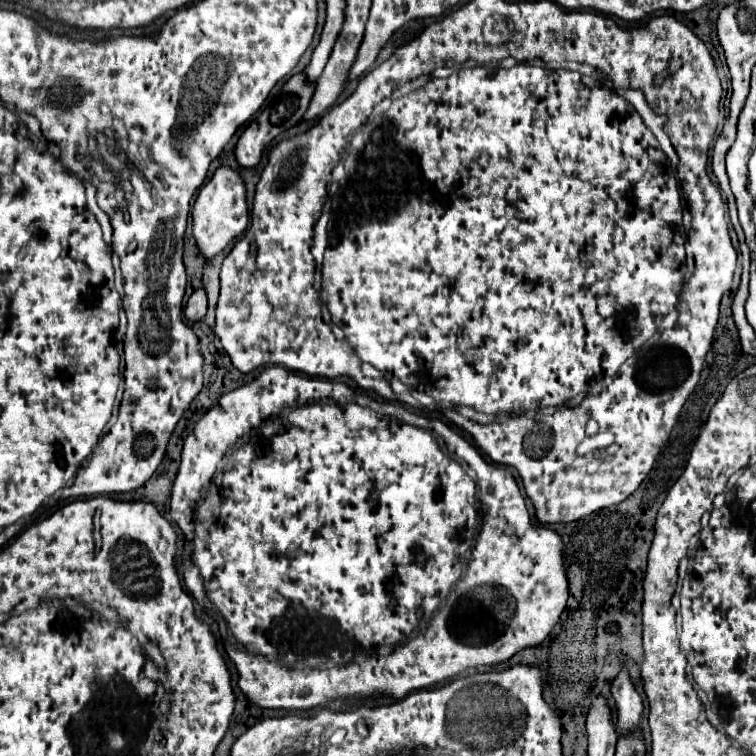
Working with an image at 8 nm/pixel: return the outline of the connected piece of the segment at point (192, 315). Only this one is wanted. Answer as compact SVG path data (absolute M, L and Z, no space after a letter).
M199 288L199 290L195 290L195 292L189 296L187 306L185 306L185 316L187 316L189 320L197 322L197 320L201 320L201 318L205 316L205 312L207 312L207 294L205 294L203 288Z

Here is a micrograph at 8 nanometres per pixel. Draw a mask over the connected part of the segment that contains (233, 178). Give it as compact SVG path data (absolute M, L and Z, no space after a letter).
M219 166L199 194L193 204L193 236L197 240L199 250L213 258L217 252L221 252L233 238L237 238L249 222L249 210L247 210L247 188L239 172L231 166Z

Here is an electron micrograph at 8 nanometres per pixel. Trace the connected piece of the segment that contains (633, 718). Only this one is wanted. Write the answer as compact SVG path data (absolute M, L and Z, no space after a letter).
M623 666L621 672L617 674L617 678L613 680L611 686L613 698L615 698L615 708L619 712L619 720L617 720L617 732L625 734L631 728L635 728L641 720L641 712L643 712L643 702L639 692L635 690L635 684L629 676L629 668Z

